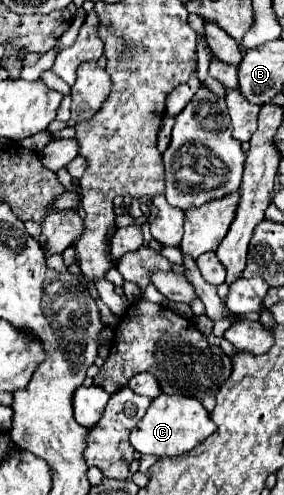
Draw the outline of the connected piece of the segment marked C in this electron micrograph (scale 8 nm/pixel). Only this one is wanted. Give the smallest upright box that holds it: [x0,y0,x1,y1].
[131,394,217,456]

